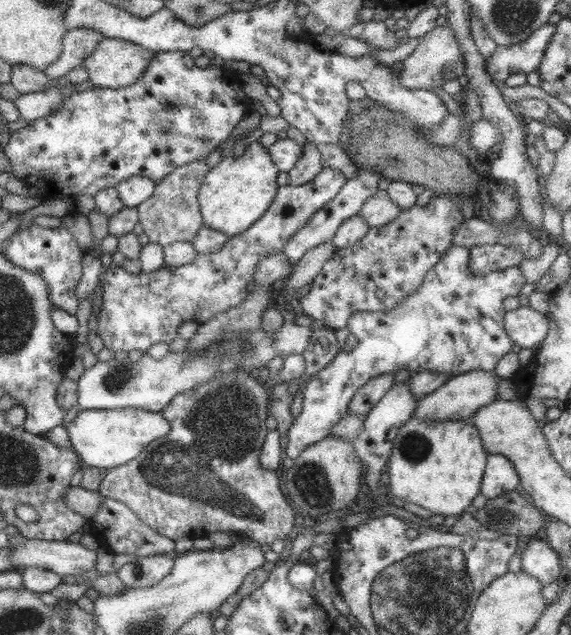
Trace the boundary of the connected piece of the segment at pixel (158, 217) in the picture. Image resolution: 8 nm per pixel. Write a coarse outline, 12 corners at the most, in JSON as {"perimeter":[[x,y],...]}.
{"perimeter":[[204,159],[177,166],[135,206],[149,242],[189,241],[203,224]]}

